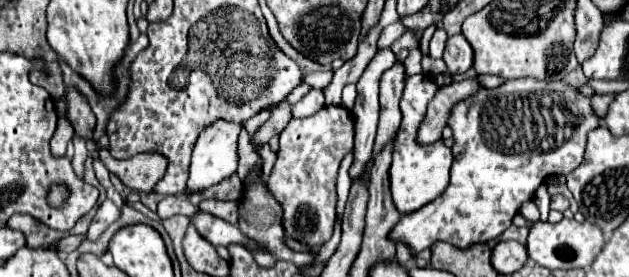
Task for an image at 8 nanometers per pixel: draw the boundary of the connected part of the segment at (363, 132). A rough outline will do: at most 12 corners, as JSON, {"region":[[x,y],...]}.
{"region":[[380,49],[358,79],[352,109],[356,119],[354,163],[360,177],[370,159],[378,125],[380,73],[396,63],[392,49]]}

